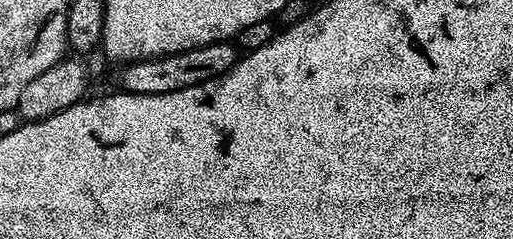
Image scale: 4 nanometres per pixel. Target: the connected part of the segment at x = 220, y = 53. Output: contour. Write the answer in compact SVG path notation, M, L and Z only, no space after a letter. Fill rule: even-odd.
M225 41L197 46L188 52L169 54L166 58L145 58L139 62L127 62L119 69L122 70L118 74L118 82L122 85L119 87L128 94L176 92L180 88L204 84L208 80L224 76L238 63L239 57L239 51L229 41Z

